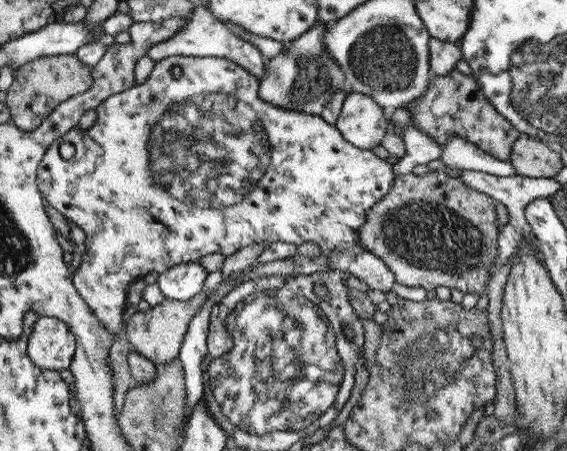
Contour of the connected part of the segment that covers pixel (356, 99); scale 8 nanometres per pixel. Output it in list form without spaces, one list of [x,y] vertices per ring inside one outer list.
[[[349,90],[335,126],[347,142],[357,148],[371,149],[381,145],[389,130],[388,123],[383,106],[371,96]]]

